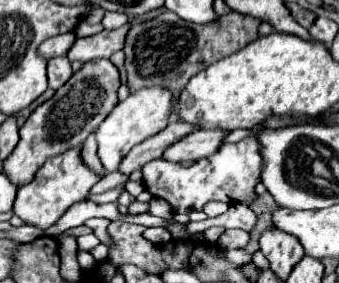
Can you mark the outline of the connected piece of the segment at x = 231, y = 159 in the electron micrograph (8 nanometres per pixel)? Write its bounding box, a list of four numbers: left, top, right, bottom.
[143,138,261,214]

